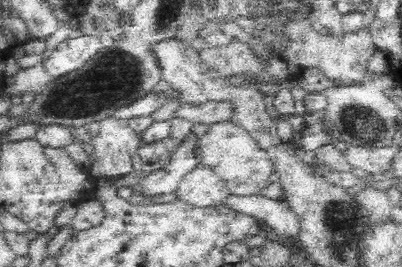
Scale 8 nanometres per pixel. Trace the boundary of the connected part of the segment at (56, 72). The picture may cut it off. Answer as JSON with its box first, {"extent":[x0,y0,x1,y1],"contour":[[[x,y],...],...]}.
{"extent":[42,36,102,80],"contour":[[[81,36],[59,44],[55,52],[42,63],[52,80],[67,76],[81,69],[99,50],[102,50],[97,36]]]}

